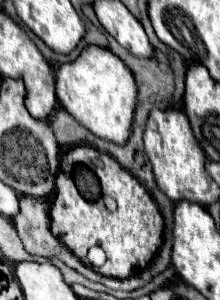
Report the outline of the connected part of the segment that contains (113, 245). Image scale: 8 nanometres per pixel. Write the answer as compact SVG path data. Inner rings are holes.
M94 156L86 160L84 164L98 176L102 196L112 196L116 200L116 210L110 212L104 206L102 196L96 200L86 200L74 182L72 176L60 172L56 180L56 192L52 196L52 234L72 252L76 254L84 264L86 254L92 246L100 246L106 252L106 264L98 268L100 274L110 278L128 278L136 272L136 268L146 268L154 254L158 252L162 244L162 230L164 220L162 214L148 194L148 190L132 176L128 170L124 170L112 156L110 160L106 156ZM94 166L94 168L92 168Z

